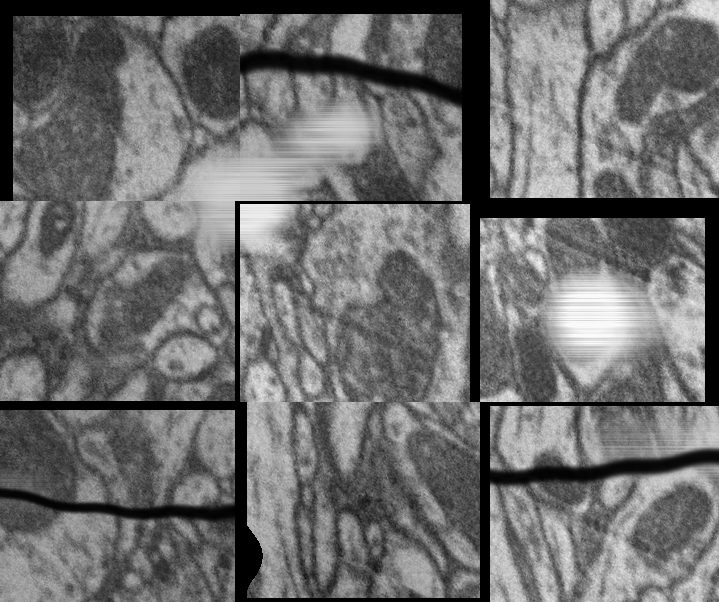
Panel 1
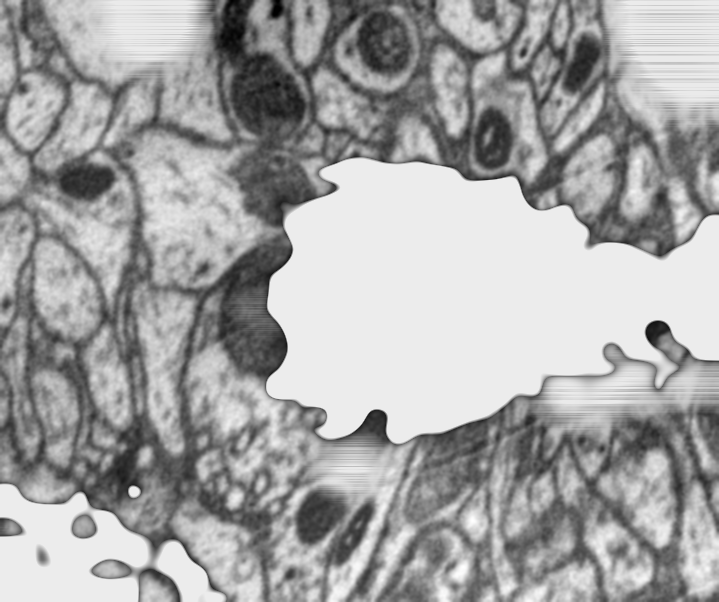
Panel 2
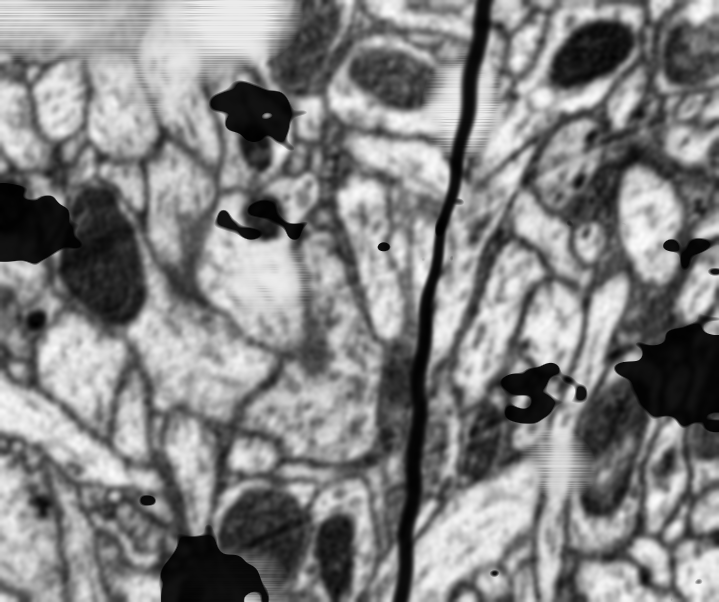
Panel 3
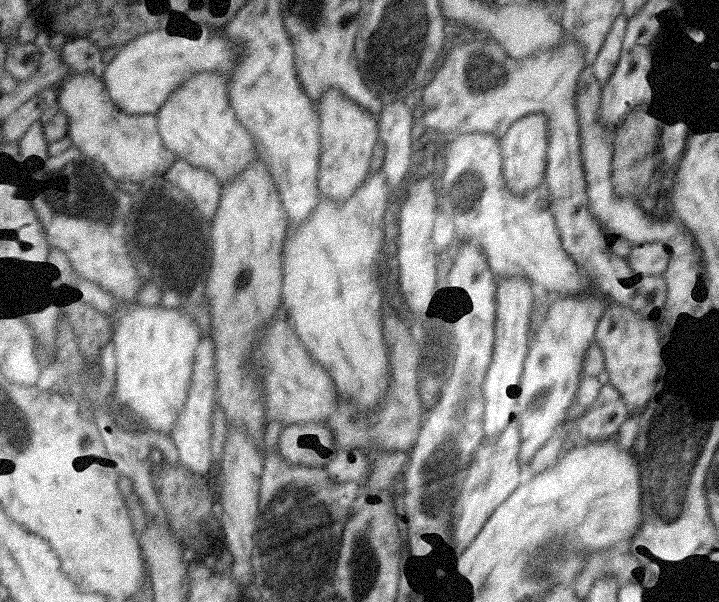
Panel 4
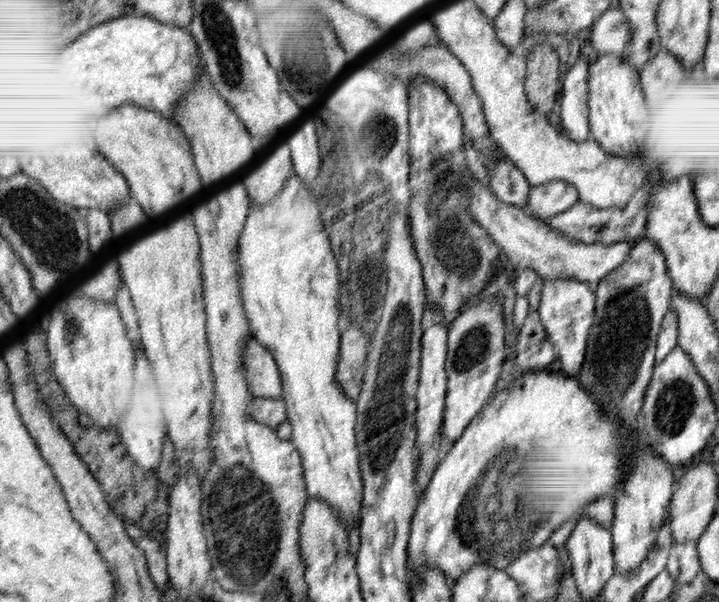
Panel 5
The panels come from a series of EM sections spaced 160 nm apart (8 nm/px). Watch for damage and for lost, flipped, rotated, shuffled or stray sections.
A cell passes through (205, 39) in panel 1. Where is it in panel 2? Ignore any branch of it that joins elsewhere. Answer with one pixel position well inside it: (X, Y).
(89, 112)

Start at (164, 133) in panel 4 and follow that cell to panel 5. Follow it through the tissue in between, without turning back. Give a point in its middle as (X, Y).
(158, 160)

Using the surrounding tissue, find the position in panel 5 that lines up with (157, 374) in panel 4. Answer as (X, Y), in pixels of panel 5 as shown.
(88, 344)

